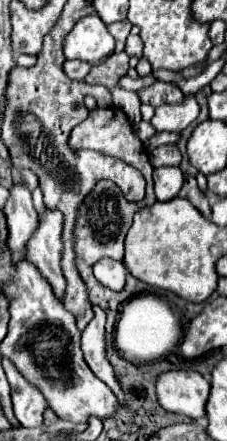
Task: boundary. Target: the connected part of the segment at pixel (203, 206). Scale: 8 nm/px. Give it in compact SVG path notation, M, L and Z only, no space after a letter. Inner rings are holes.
M191 176L185 178L185 184L183 184L179 196L181 196L181 198L187 198L187 200L189 200L189 202L191 202L205 218L211 218L211 206L209 206L209 200L207 200L207 198L203 196L203 192L199 190L195 178L191 178Z

